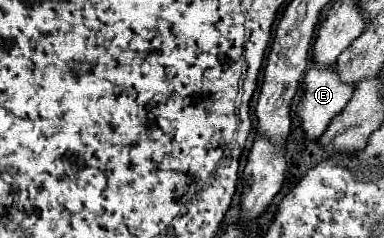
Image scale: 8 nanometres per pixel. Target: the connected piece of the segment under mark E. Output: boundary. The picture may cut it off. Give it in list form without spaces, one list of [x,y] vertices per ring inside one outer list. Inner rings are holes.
[[[312,66],[306,72],[302,82],[302,98],[298,102],[298,118],[300,118],[300,126],[306,140],[318,140],[324,134],[324,130],[328,128],[328,122],[336,114],[340,114],[340,110],[344,110],[344,106],[348,104],[352,92],[354,92],[354,86],[348,86],[348,84],[344,86],[344,82],[340,82],[334,68]]]

